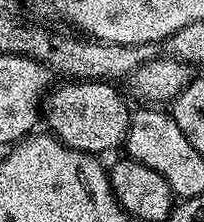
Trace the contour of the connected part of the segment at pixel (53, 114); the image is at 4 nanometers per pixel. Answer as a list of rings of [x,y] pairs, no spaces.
[[[70,81],[67,86],[56,85],[45,99],[45,126],[54,137],[64,142],[69,148],[80,150],[86,154],[103,156],[106,150],[115,150],[124,145],[131,123],[132,107],[127,107],[128,99],[119,95],[119,86],[109,82]]]

